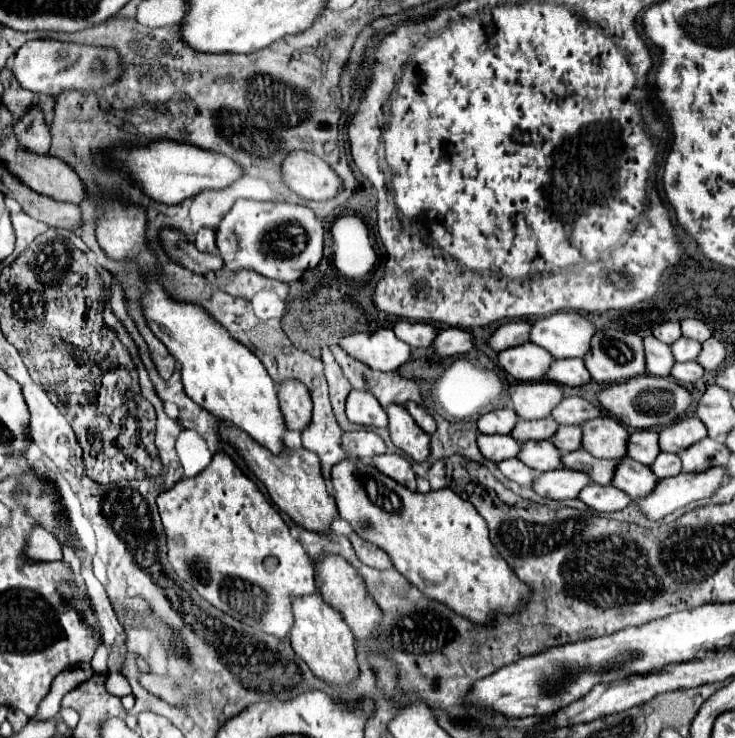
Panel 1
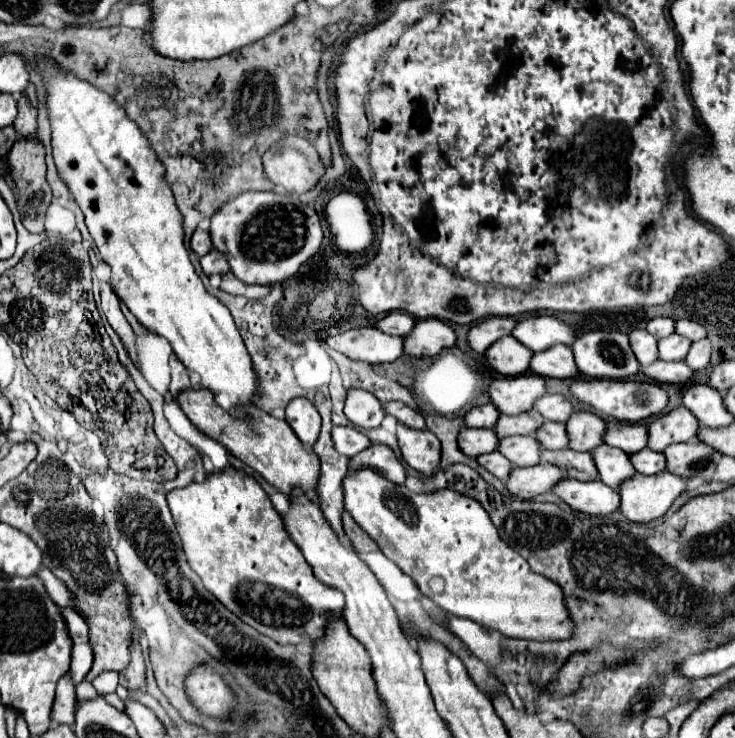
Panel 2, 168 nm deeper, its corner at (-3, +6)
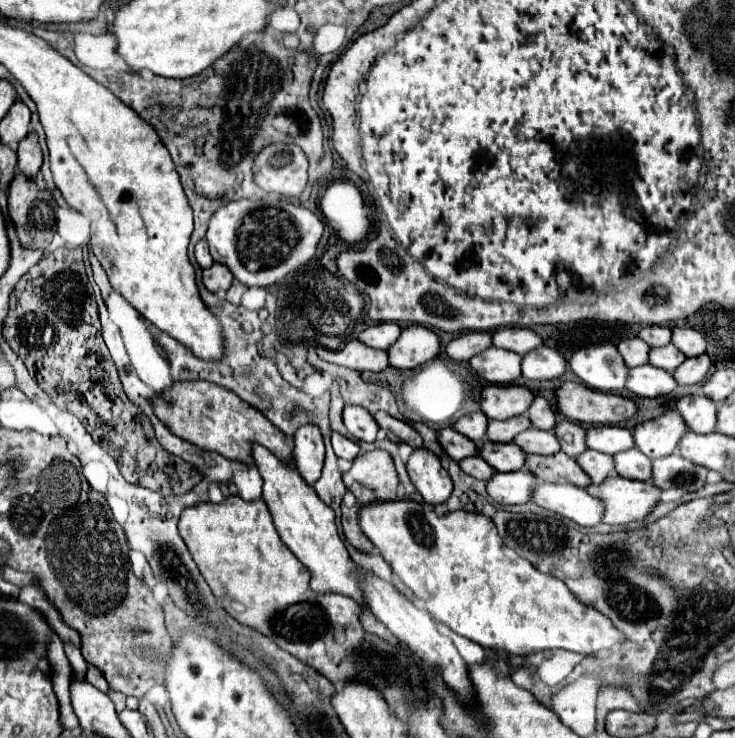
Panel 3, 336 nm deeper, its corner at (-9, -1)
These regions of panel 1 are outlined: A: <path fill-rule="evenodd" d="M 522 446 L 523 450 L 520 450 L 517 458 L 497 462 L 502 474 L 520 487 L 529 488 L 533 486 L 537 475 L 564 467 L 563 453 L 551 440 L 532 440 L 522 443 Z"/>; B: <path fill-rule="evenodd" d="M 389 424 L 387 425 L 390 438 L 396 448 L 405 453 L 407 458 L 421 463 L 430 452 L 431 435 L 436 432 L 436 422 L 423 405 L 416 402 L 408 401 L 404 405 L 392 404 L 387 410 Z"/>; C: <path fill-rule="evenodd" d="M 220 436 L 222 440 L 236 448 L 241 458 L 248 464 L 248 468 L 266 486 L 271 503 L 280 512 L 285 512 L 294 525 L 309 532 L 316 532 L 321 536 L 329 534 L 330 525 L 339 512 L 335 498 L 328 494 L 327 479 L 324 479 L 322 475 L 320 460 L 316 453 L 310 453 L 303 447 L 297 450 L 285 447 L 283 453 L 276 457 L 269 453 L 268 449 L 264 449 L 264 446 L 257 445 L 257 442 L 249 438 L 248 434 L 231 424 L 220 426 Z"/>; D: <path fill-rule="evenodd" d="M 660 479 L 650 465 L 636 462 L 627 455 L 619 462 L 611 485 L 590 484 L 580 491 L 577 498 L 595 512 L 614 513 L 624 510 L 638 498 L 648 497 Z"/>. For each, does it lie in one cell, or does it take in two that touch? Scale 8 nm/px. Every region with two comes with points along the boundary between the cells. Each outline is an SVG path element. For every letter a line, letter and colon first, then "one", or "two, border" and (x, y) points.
A: two, border (517, 456), (527, 464), (537, 474)
B: two, border (404, 405), (415, 423), (425, 433), (430, 435)
C: one
D: two, border (611, 485), (613, 484), (622, 490), (632, 501)

